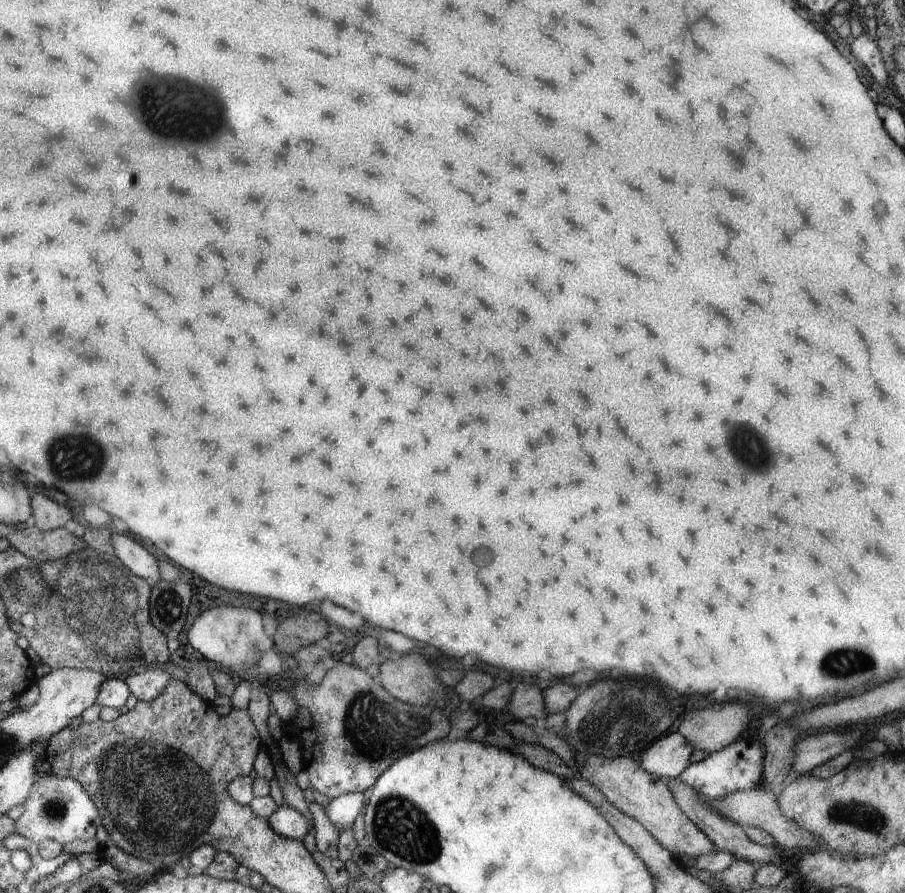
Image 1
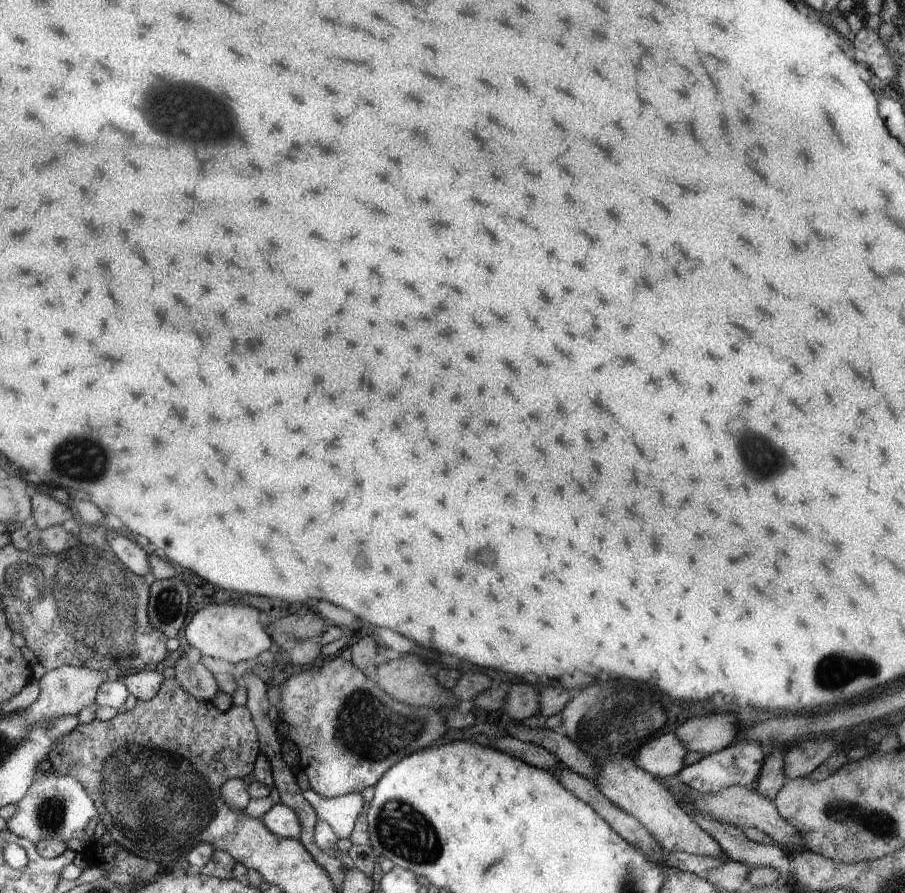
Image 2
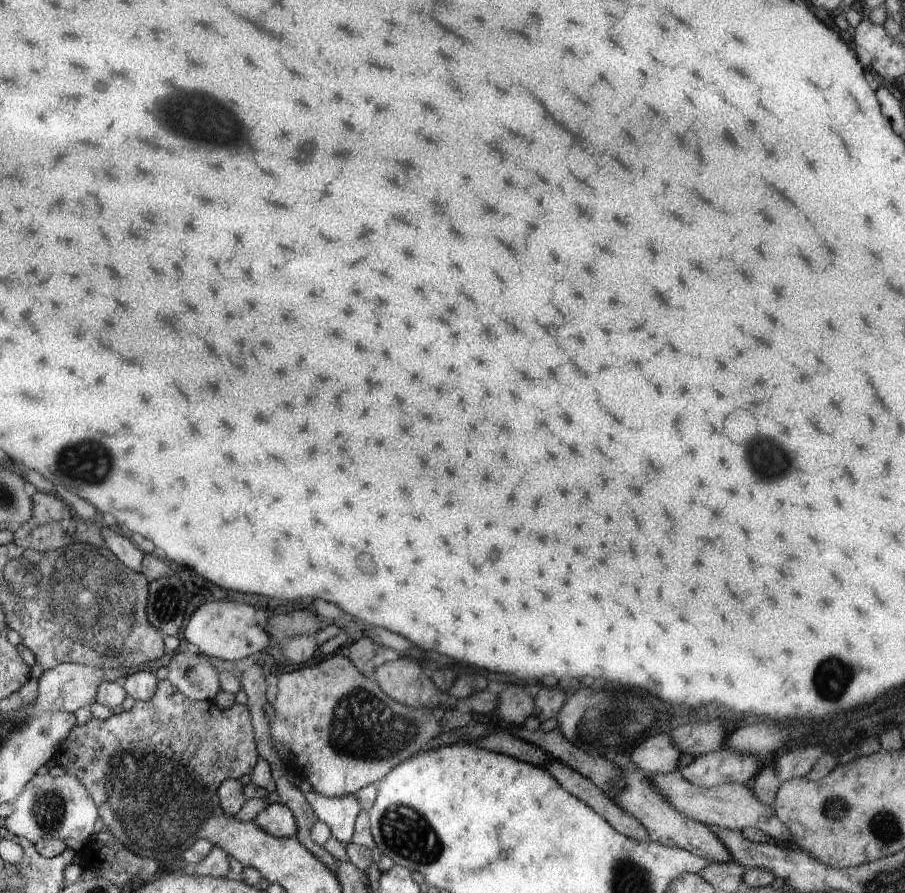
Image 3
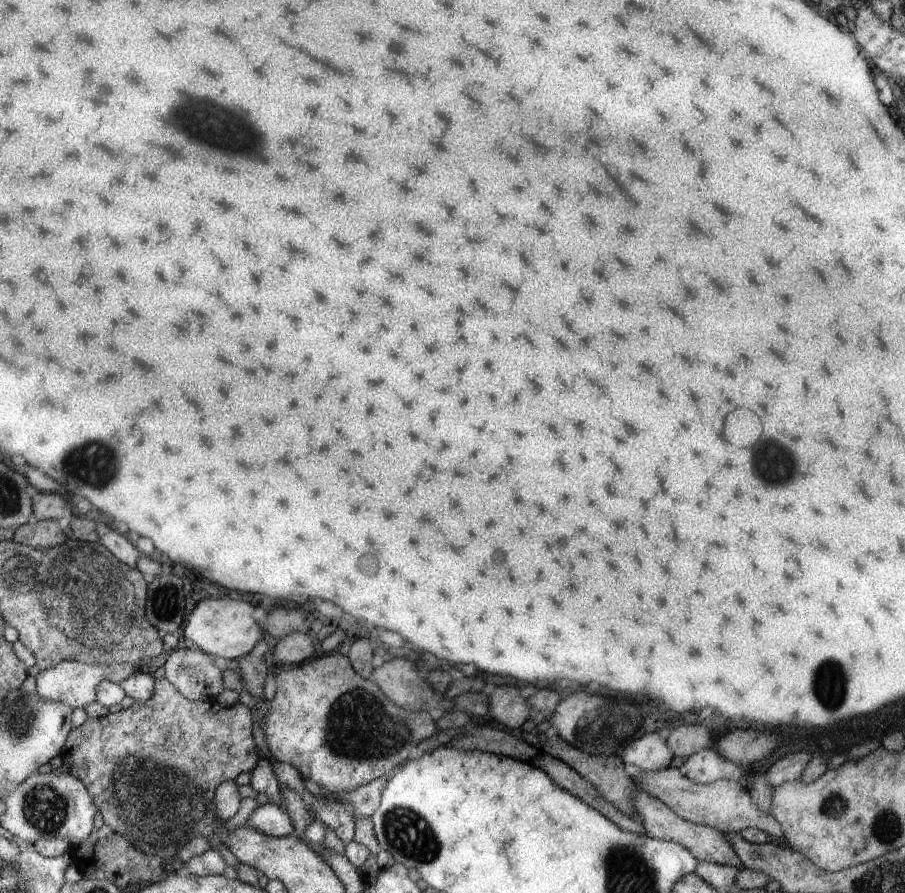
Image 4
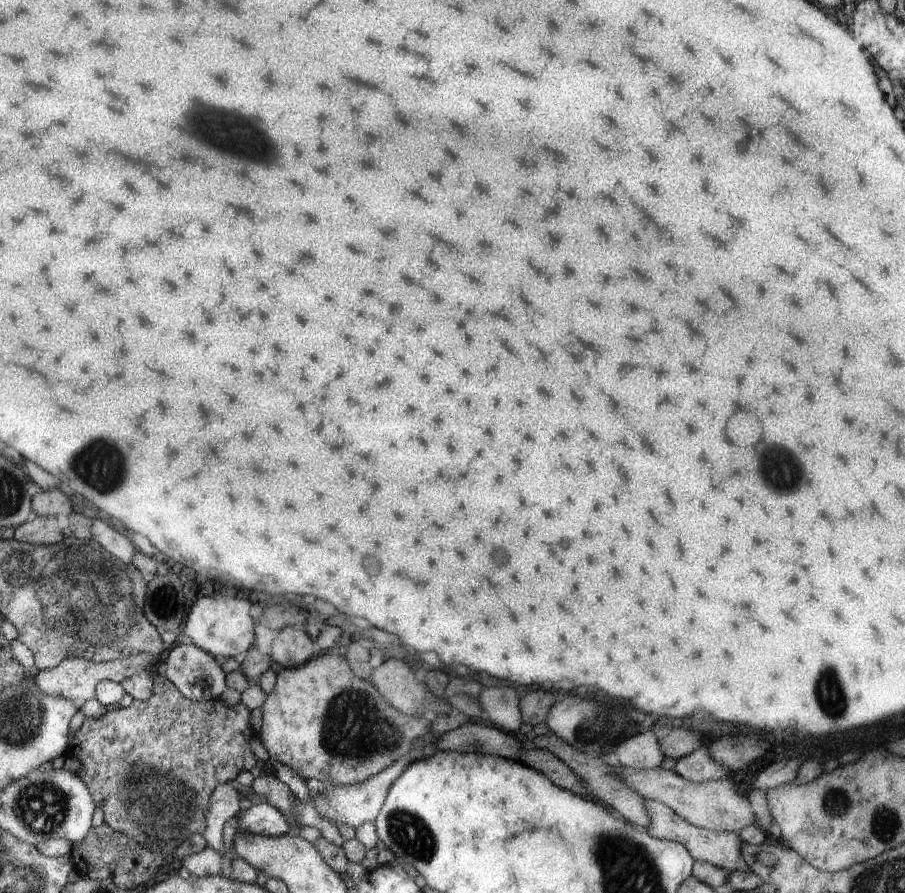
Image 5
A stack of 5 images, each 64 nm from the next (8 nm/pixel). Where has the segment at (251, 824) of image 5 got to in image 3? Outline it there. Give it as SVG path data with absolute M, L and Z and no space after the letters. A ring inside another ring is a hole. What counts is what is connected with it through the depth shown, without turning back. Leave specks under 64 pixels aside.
M267 804L253 820L261 830L275 838L291 838L297 834L293 814L283 804Z

